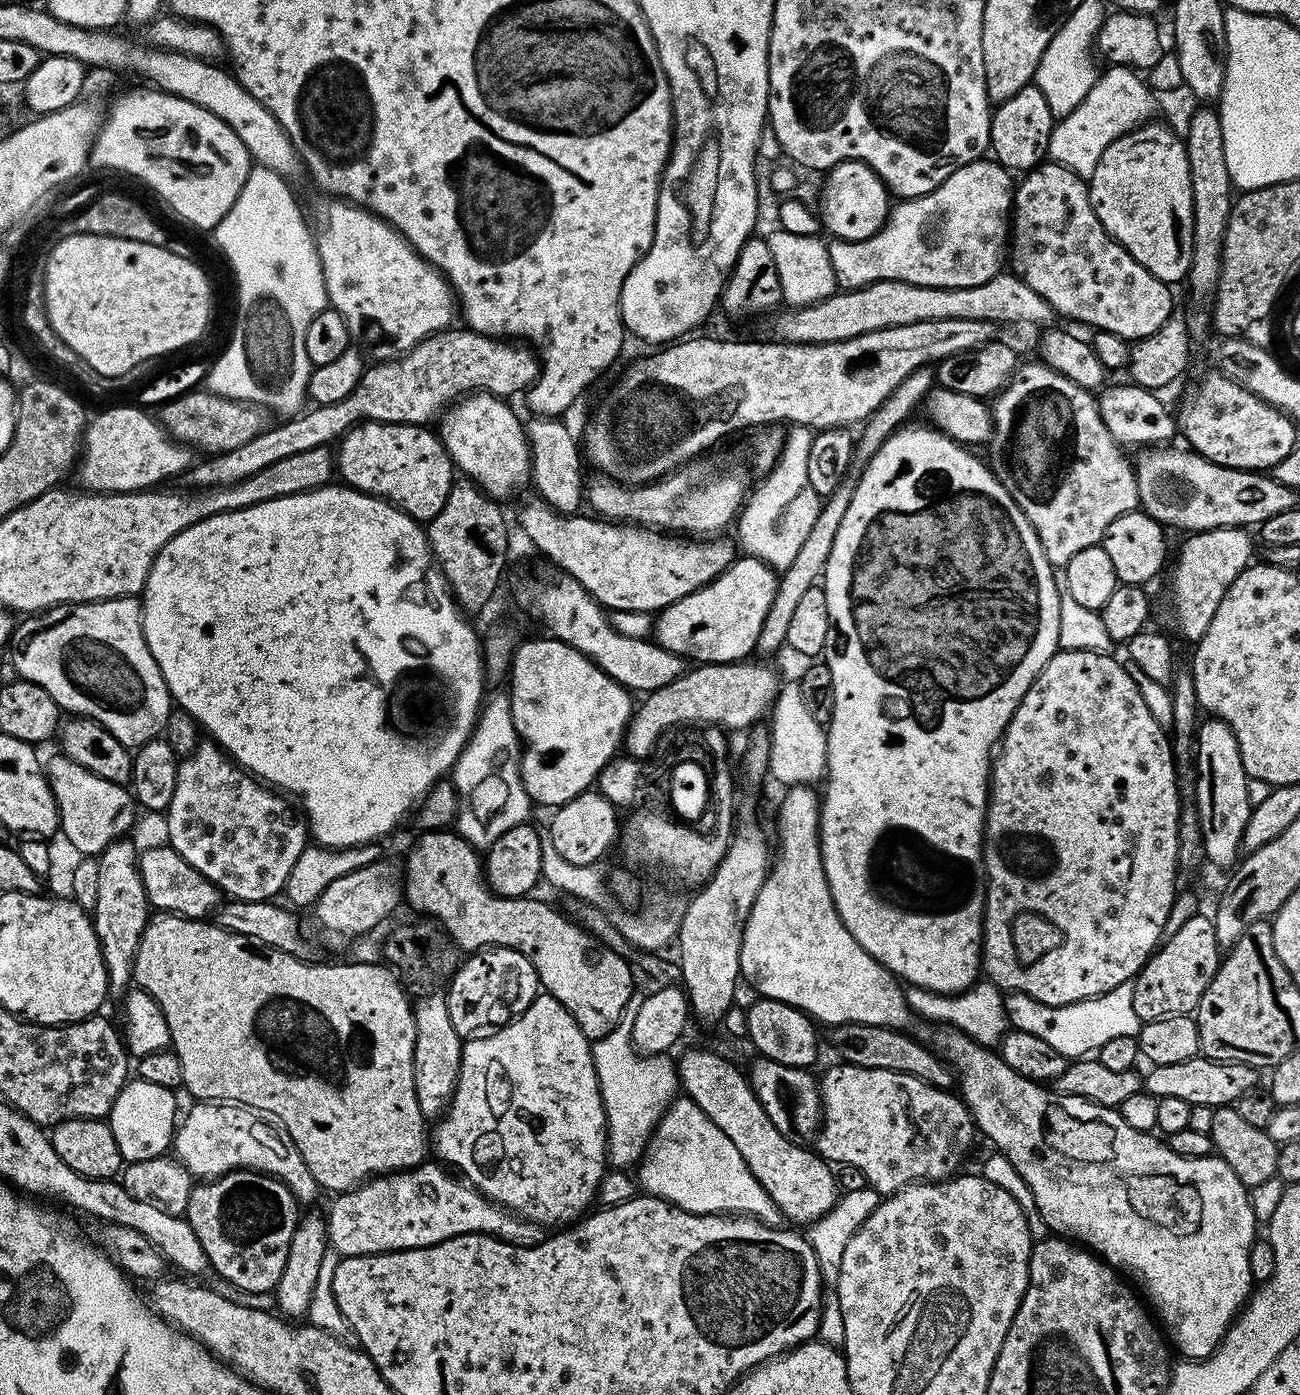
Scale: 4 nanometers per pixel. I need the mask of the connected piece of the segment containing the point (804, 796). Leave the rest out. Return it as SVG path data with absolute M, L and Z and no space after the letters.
M798 784L787 789L776 812L776 828L780 831L780 853L775 853L770 874L764 880L762 890L750 910L750 918L744 927L740 951L740 975L757 988L761 997L786 1002L807 1012L813 1021L821 1025L873 1024L883 1028L907 1029L914 1019L908 1007L908 997L901 981L884 968L869 952L862 950L846 930L842 918L832 901L830 886L826 882L826 870L820 853L821 797L816 788Z

